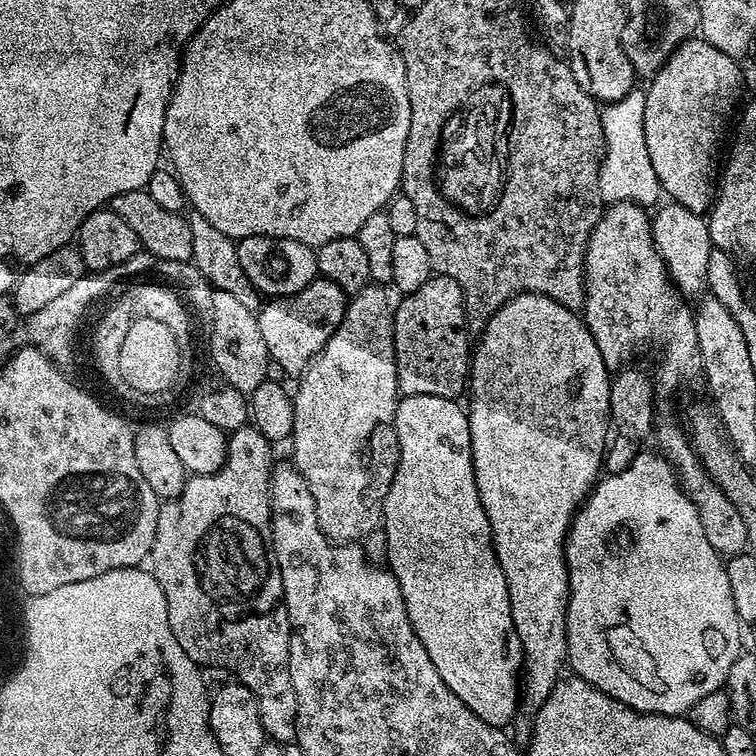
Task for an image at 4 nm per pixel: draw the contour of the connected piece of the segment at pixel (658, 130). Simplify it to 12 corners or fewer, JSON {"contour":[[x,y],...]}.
{"contour":[[702,38],[646,88],[663,195],[707,213],[744,76]]}

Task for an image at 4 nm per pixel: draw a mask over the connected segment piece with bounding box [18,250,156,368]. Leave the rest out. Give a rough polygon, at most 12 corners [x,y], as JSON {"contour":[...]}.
{"contour":[[139,251],[87,272],[19,327],[29,347],[66,368],[88,308],[156,259]]}

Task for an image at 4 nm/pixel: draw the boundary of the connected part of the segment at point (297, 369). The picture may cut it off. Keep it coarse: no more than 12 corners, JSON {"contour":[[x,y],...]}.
{"contour":[[312,280],[256,321],[270,359],[299,377],[338,330],[346,293]]}

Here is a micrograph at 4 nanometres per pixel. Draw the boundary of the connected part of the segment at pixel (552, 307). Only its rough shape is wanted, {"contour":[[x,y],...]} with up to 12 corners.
{"contour":[[523,292],[479,333],[466,411],[522,646],[517,745],[568,659],[572,520],[610,370]]}

